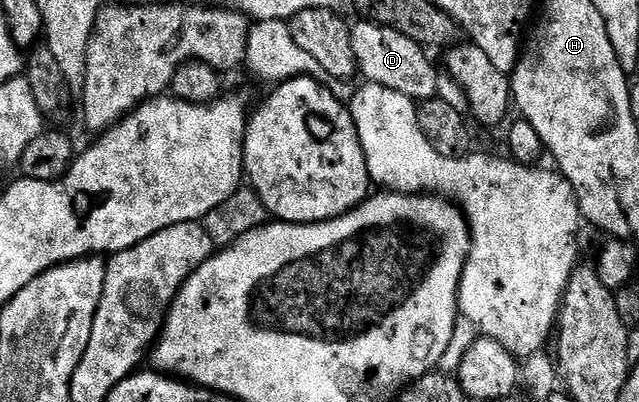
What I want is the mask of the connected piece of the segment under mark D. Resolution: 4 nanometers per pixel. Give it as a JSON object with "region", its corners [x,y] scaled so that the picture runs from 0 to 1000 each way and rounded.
{"region":[[[581,52],[568,55],[549,70],[562,184],[570,184],[568,194],[577,206],[604,211],[604,221],[617,221],[648,251],[684,244],[692,187],[670,149],[671,129],[617,72]]]}

